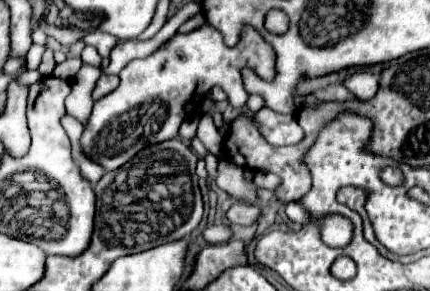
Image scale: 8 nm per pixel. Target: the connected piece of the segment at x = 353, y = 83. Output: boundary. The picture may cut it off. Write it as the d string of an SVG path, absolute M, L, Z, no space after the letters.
M358 71L358 73L348 75L348 77L344 79L344 87L346 87L352 95L356 95L358 99L368 99L368 97L372 97L372 95L376 93L376 89L378 89L378 77L372 75L372 73L368 73L368 71Z

